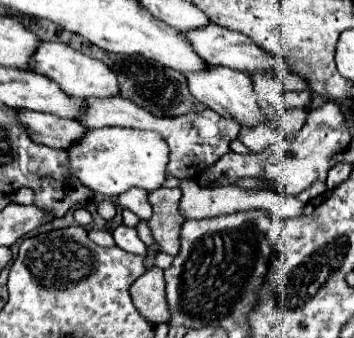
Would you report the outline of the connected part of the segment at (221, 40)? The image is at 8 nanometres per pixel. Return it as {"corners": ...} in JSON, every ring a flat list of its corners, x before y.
{"corners":[[206,24,202,28,192,28,192,30,186,30,182,32,182,36,186,38,186,42,194,48,194,52,206,62,206,64,218,64,218,66,228,66,232,70,238,70,238,72,260,72,260,70,276,70,280,74,284,72,290,72,290,68,278,60,278,58,272,58,270,54,266,54,264,50,260,50,248,36,240,34,240,32,234,32,230,28,224,28,224,26,216,26,216,24]]}

